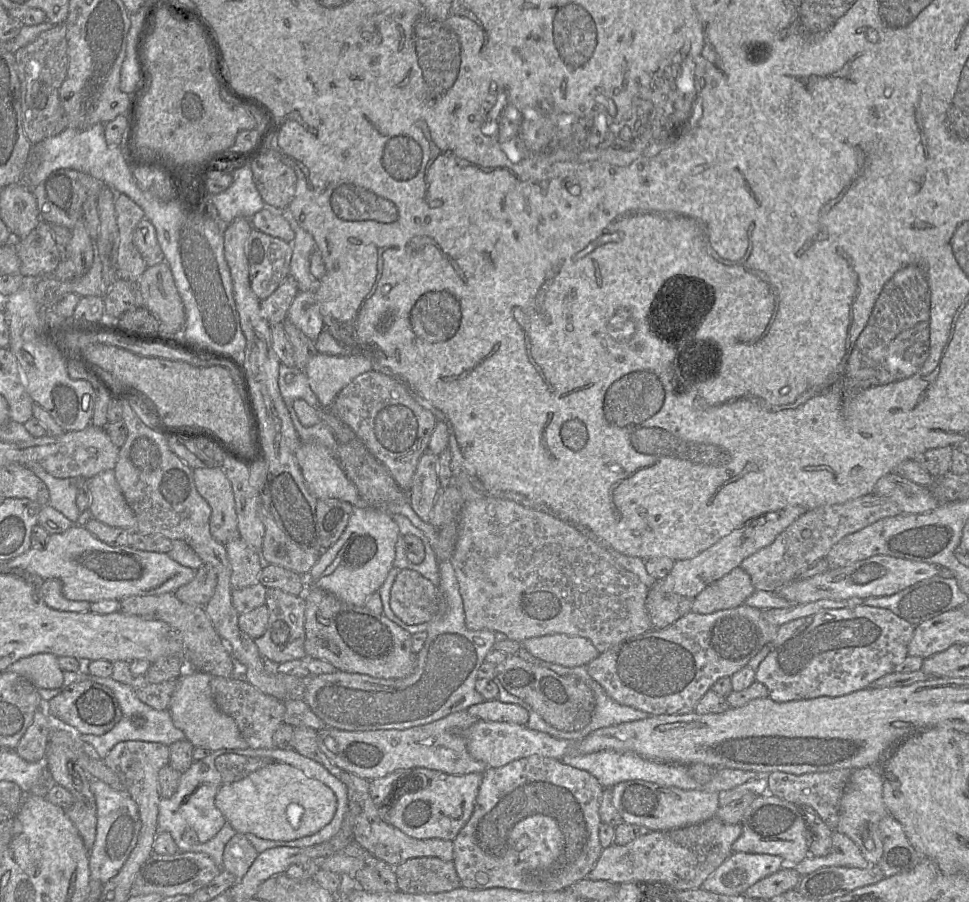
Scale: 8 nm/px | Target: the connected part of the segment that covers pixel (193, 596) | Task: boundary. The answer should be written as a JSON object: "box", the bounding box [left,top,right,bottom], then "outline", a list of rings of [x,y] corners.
{"box":[175,563,217,608],"outline":[[[206,563],[195,571],[195,577],[176,590],[175,595],[183,603],[205,608],[214,594],[217,576],[214,569]]]}

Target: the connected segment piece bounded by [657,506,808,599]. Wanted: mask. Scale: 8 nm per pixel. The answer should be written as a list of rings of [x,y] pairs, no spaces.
[[[790,506],[774,513],[767,513],[765,518],[735,529],[696,557],[675,561],[667,577],[657,580],[660,582],[660,589],[694,599],[706,587],[740,567],[744,559],[772,544],[779,534],[807,511],[808,509],[802,506]]]

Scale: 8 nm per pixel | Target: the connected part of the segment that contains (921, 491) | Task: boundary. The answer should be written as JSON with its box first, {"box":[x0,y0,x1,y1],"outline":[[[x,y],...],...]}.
{"box":[873,472,940,514],"outline":[[[895,472],[881,477],[875,484],[873,494],[895,501],[901,514],[929,513],[940,505],[928,487],[916,484]]]}

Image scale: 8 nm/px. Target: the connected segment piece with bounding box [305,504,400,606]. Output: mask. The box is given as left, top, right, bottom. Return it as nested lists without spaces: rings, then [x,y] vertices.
[[[363,504],[354,506],[348,525],[340,538],[328,549],[322,550],[318,561],[305,576],[307,584],[325,590],[348,604],[365,606],[366,600],[378,592],[393,567],[395,544],[399,535],[398,524],[386,511]]]

